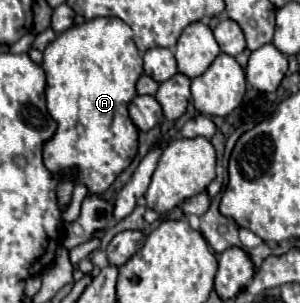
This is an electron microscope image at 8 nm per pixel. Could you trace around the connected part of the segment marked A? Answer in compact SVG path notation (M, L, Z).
M94 18L94 20L88 20L80 26L72 26L68 28L66 32L58 34L56 40L52 44L48 44L48 48L44 50L44 60L42 60L42 68L46 72L46 102L48 102L48 112L50 116L58 122L58 130L54 134L54 138L50 142L46 142L44 146L44 164L50 172L64 172L64 180L68 178L66 172L70 166L78 166L78 176L76 176L76 182L84 182L88 186L90 192L96 192L96 194L104 194L112 182L118 178L120 172L124 172L128 168L128 164L132 162L134 154L136 154L136 148L138 148L138 128L132 124L130 116L128 116L128 104L132 102L132 98L136 96L136 82L138 78L144 74L142 70L142 56L134 44L134 34L132 34L132 28L128 24L124 24L120 18Z

